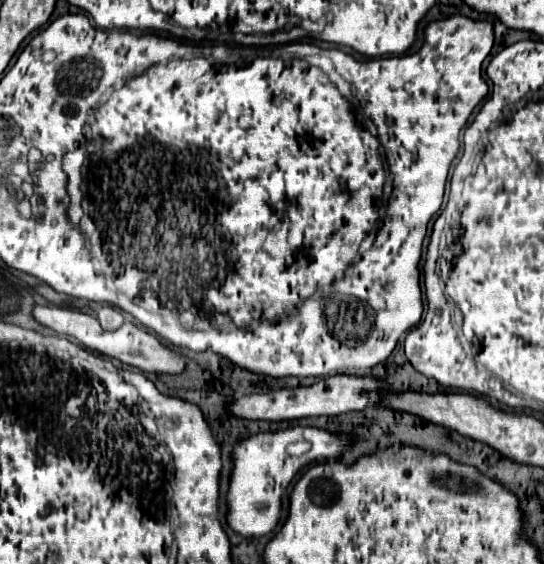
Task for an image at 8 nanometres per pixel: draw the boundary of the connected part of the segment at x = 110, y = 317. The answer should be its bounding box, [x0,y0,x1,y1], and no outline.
[98,305,124,331]

